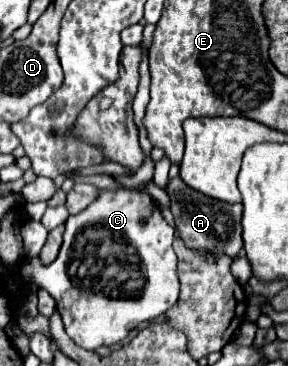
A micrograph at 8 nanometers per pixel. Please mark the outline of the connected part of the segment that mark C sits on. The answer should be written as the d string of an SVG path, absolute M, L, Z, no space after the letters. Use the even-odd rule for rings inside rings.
M120 182L116 184L116 190L100 190L96 200L86 210L66 220L66 232L60 254L50 266L44 266L39 257L26 258L20 264L20 278L50 292L62 314L66 334L84 350L96 350L122 342L138 324L162 316L179 298L177 256L172 248L174 228L164 220L156 200L144 190L146 184L134 188L128 188ZM84 272L118 272L118 276L112 276L114 288L110 290L102 288L100 284L94 284L94 276L92 280L86 280Z

